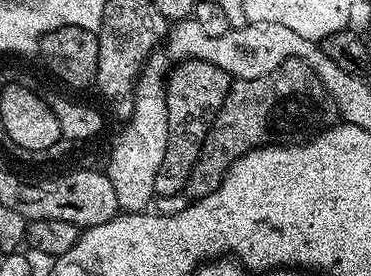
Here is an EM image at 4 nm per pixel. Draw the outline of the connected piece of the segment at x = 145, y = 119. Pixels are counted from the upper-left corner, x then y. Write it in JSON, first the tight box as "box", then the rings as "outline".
{"box":[111,51,169,213],"outline":[[[156,51],[148,57],[147,74],[139,88],[139,102],[136,105],[135,120],[131,128],[123,133],[111,162],[111,182],[117,194],[120,210],[142,213],[156,196],[155,180],[165,157],[169,143],[169,111],[167,110],[167,75],[169,64],[163,51]]]}

